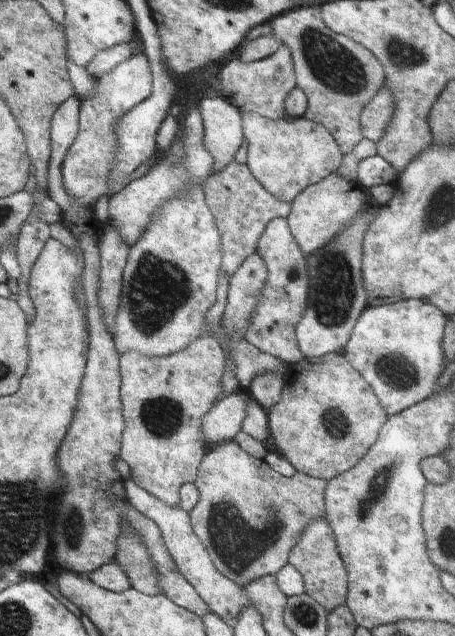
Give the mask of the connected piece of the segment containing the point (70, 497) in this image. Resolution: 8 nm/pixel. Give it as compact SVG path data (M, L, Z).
M81 233L78 236L78 246L84 256L84 273L81 281L86 294L88 306L86 315L90 335L86 369L80 384L76 413L56 454L57 466L63 475L64 485L58 496L59 502L55 506L55 520L53 520L55 560L63 570L84 576L110 563L116 552L116 540L122 531L120 523L122 519L126 519L140 535L149 551L156 574L159 575L158 585L161 593L177 603L177 606L204 617L210 613L209 606L178 571L162 539L159 527L126 499L123 480L113 465L113 460L120 456L124 429L120 399L120 354L116 351L113 335L105 326L98 305L98 274L101 262L99 234Z

